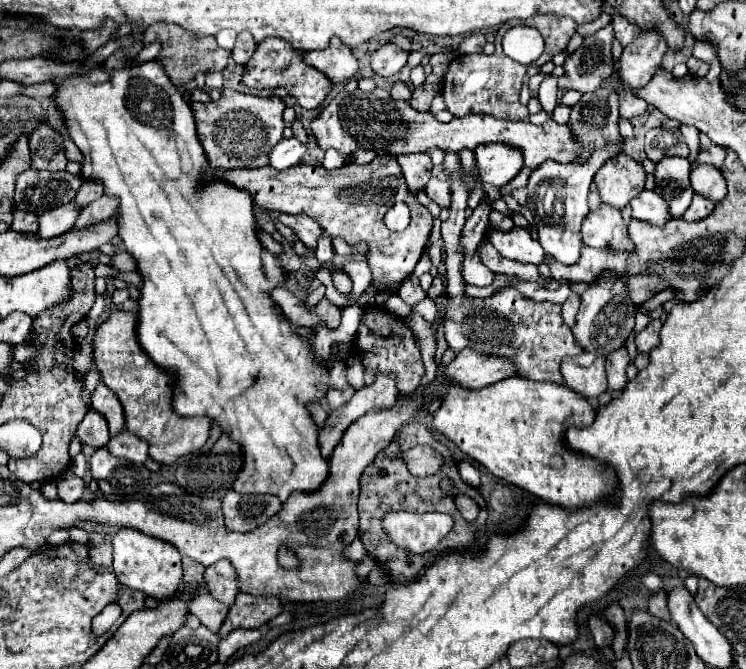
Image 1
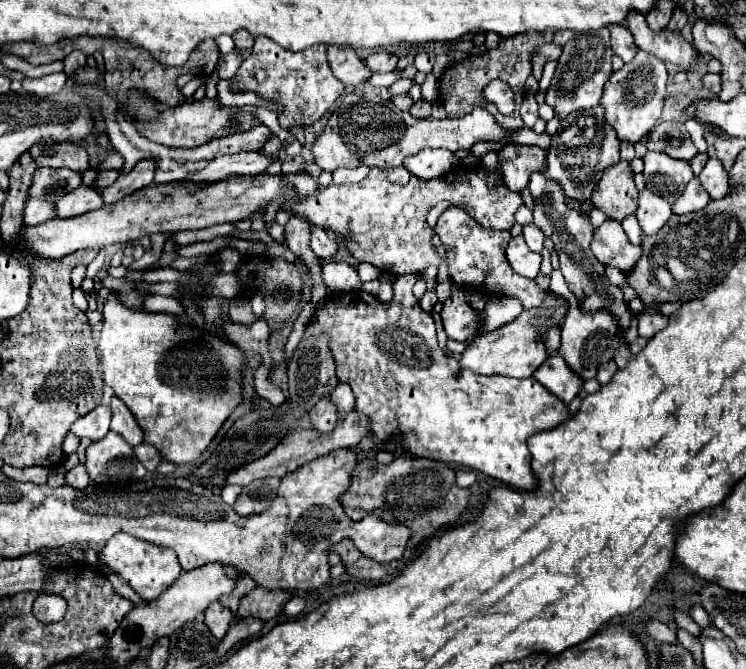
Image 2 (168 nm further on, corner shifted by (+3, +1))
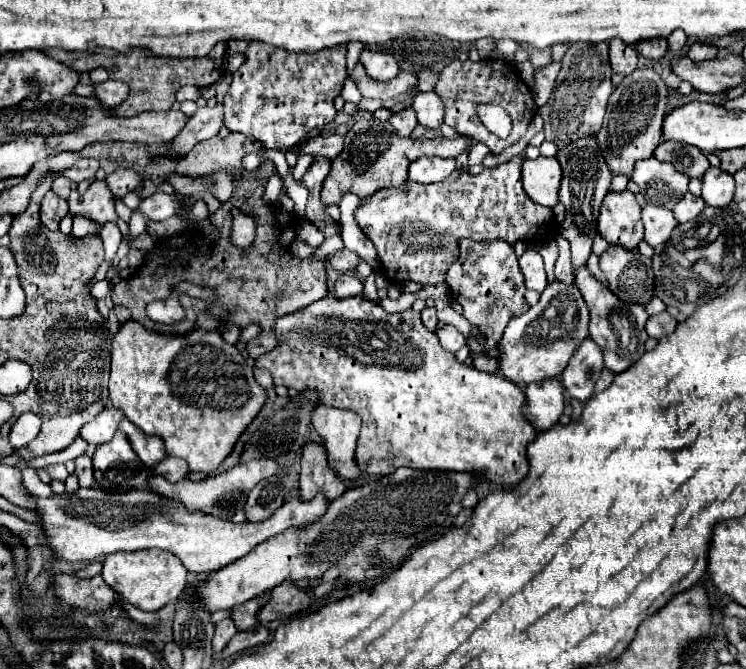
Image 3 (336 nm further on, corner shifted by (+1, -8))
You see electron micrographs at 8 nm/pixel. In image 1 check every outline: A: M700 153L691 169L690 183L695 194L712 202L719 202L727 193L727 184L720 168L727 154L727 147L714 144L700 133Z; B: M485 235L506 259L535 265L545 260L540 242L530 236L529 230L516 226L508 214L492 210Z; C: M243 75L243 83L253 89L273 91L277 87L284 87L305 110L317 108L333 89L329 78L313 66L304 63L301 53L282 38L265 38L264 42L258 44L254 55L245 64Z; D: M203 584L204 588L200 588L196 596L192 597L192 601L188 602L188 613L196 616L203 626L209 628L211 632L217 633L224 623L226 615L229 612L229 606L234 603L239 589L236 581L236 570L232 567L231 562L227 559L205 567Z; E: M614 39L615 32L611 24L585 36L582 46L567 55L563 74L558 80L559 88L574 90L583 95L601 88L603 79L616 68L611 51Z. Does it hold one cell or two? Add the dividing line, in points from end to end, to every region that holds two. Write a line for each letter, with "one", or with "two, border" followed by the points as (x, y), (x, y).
A: two, border (694, 167), (698, 164), (710, 164), (719, 168)
B: two, border (515, 225), (507, 230), (488, 226)
C: one
D: two, border (204, 588), (216, 598), (228, 606)
E: one

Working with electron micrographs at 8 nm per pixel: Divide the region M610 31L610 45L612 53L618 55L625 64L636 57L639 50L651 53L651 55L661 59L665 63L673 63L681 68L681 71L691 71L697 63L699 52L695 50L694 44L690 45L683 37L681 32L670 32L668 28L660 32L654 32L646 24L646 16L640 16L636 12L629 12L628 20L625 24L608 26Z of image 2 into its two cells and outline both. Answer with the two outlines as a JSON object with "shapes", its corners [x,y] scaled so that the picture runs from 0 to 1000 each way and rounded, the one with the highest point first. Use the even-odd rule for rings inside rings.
{"shapes":[[[[843,18],[838,39],[849,51],[857,75],[873,79],[891,94],[902,94],[913,106],[926,106],[932,100],[937,78],[932,75],[930,66],[925,67],[916,58],[913,48],[898,48],[895,42],[877,48],[867,39],[866,24],[853,18]]],[[[838,36],[815,39],[818,46],[818,67],[820,79],[828,82],[838,96],[853,85],[857,73],[853,69],[849,51]]]]}

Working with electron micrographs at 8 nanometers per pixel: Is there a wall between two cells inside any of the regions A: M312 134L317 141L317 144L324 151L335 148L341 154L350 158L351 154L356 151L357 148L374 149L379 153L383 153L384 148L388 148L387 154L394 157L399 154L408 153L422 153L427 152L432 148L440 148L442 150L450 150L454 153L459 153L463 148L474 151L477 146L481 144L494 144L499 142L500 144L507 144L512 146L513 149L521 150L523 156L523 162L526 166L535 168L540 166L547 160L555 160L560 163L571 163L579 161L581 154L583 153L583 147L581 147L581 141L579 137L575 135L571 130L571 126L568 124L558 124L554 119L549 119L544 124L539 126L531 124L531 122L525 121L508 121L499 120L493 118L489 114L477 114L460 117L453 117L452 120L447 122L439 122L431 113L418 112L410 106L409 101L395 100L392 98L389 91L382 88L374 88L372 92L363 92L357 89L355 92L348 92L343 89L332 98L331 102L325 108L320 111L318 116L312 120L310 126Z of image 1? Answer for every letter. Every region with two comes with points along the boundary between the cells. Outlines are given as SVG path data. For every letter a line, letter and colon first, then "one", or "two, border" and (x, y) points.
A: one

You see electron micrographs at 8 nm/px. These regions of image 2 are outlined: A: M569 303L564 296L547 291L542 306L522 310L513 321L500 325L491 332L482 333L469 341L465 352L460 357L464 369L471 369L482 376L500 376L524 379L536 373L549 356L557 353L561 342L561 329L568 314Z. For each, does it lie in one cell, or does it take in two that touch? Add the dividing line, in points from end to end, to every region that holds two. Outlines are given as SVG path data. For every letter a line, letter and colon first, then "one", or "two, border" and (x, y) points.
A: two, border (559, 328), (552, 327), (543, 337), (543, 342), (550, 355)

